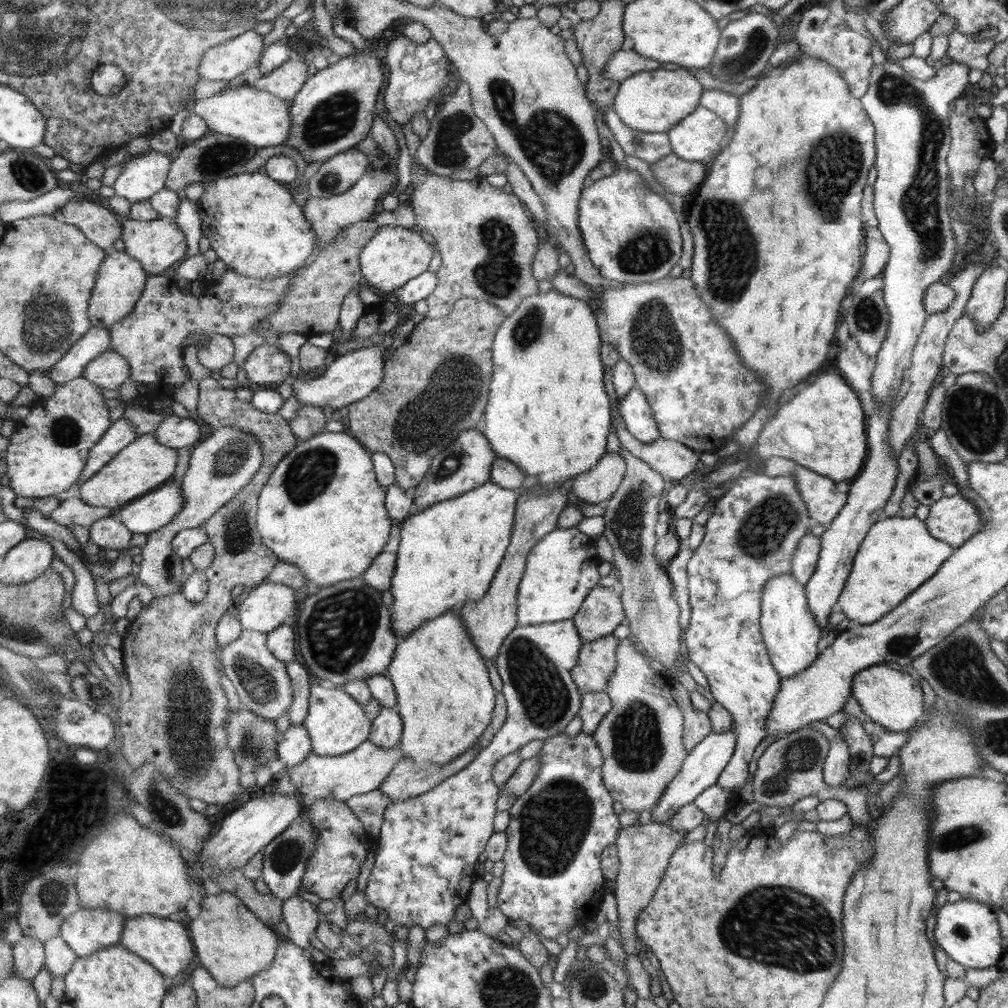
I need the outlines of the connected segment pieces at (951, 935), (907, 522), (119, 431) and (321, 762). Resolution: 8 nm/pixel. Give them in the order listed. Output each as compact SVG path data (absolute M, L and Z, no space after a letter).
M960 898L938 910L934 929L935 941L944 949L950 959L966 968L985 969L999 964L1006 953L1002 949L997 910L970 899Z
M883 516L866 533L855 554L848 579L836 609L854 624L872 624L898 607L906 596L925 584L942 563L953 555L953 547L934 538L923 520L916 517Z
M125 416L116 420L107 428L102 438L90 449L86 464L77 484L94 476L105 464L108 464L120 450L136 439L135 426Z
M366 740L353 751L338 756L318 756L311 752L300 764L286 771L292 784L304 798L304 808L308 809L317 800L328 798L345 802L353 796L376 790L394 765L404 758L406 756L399 744L392 748L382 748Z

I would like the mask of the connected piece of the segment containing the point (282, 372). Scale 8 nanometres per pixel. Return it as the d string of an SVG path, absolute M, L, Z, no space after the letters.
M265 342L262 346L256 347L242 365L242 371L249 380L257 385L281 384L286 381L290 374L290 357L276 345Z

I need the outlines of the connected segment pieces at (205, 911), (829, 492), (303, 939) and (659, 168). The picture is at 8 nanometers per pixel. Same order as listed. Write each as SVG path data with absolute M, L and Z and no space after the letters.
M223 891L219 895L206 895L200 903L199 916L191 920L189 924L191 941L202 968L205 968L220 986L236 986L271 966L281 939L281 935L276 930L258 920L258 917L248 910L238 897L229 892Z
M803 466L796 467L791 476L799 495L805 502L809 517L828 527L847 501L847 492L839 492L836 483Z
M297 893L283 902L282 916L289 926L288 939L300 948L311 948L310 940L322 918L315 905Z
M677 154L663 156L651 164L651 170L667 192L686 196L702 184L707 176L708 164L701 161L682 160Z

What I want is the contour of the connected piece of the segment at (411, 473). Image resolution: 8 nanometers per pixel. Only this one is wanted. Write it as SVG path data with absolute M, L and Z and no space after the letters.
M461 298L454 303L451 311L442 318L424 317L420 323L415 325L413 332L407 337L407 341L398 348L392 349L392 354L385 358L383 368L383 380L380 386L370 393L366 399L359 400L348 405L348 432L360 444L370 452L382 452L390 457L395 468L395 483L402 489L414 488L424 477L434 455L441 453L445 448L448 448L453 440L465 430L477 427L477 424L482 420L483 414L489 399L488 386L490 386L490 378L493 374L493 358L492 345L498 327L504 322L507 316L492 303L486 303L473 298Z

